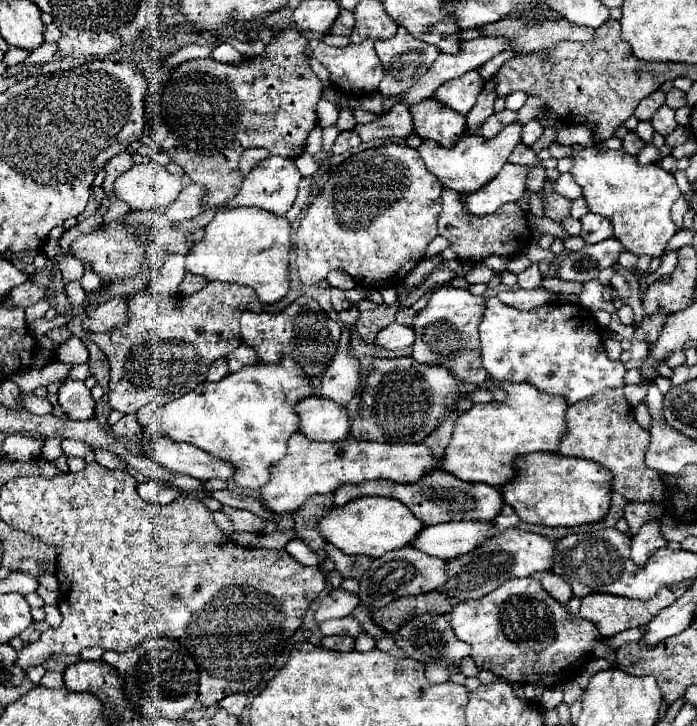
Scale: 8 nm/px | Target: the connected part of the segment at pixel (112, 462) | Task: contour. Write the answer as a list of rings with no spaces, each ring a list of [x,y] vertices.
[[[95,452],[95,462],[107,470],[124,470],[126,468],[126,464],[117,456],[111,456],[111,452]]]

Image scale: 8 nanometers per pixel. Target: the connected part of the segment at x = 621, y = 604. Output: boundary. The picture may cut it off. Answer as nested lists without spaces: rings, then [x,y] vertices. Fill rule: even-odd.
[[[661,588],[653,598],[649,600],[639,600],[639,598],[627,598],[627,596],[615,596],[615,594],[589,594],[583,598],[581,602],[581,610],[579,610],[579,616],[585,618],[585,620],[591,620],[601,636],[613,637],[616,634],[623,632],[623,630],[629,630],[629,628],[639,628],[639,626],[645,626],[647,620],[655,618],[663,608],[667,608],[671,602],[675,602],[675,594],[669,590],[669,588]]]

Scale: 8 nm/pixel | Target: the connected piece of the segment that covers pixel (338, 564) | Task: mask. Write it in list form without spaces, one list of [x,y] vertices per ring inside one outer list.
[[[327,544],[325,552],[335,562],[335,570],[339,570],[343,578],[359,578],[369,570],[371,565],[369,556],[347,556],[339,552],[333,544]]]

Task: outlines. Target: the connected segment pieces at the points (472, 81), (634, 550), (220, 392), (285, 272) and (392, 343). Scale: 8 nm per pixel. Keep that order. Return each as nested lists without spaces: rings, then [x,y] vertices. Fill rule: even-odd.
[[[471,70],[471,72],[459,76],[455,80],[441,84],[435,90],[433,98],[439,104],[443,104],[443,106],[465,116],[475,106],[477,96],[483,90],[483,84],[485,84],[485,80],[481,78],[481,74],[477,70]]]
[[[651,520],[645,526],[641,526],[639,534],[633,536],[633,542],[631,542],[631,560],[635,562],[635,566],[645,566],[647,560],[659,548],[667,548],[667,540],[661,536],[659,522]]]
[[[283,356],[279,364],[255,364],[251,368],[243,368],[235,374],[225,376],[219,382],[203,382],[193,392],[165,404],[161,414],[153,416],[151,424],[143,430],[143,442],[151,444],[153,440],[165,436],[173,442],[193,444],[205,452],[211,452],[217,458],[231,462],[235,468],[233,480],[237,480],[241,488],[261,488],[269,480],[269,468],[285,456],[289,436],[299,430],[299,416],[295,416],[293,406],[299,400],[313,396],[311,384],[313,382],[303,376],[303,370],[289,356]]]
[[[227,208],[219,210],[205,236],[187,256],[187,270],[203,276],[207,282],[235,282],[251,286],[261,304],[275,304],[289,292],[289,252],[291,226],[283,216],[259,208]]]
[[[393,322],[377,334],[375,344],[383,346],[387,350],[403,350],[403,348],[409,348],[413,344],[413,340],[415,340],[415,332],[409,330],[409,326]]]

